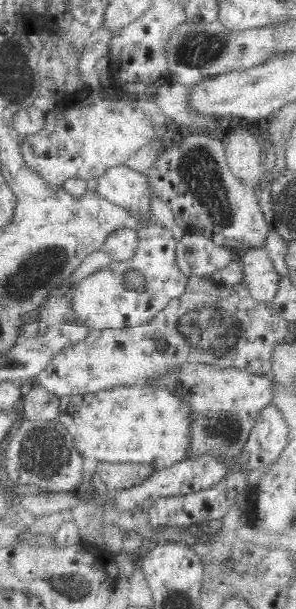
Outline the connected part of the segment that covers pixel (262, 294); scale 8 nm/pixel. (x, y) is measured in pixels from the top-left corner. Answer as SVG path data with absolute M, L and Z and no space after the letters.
M237 249L242 264L243 282L250 296L259 303L272 305L277 297L280 275L276 272L267 249Z

